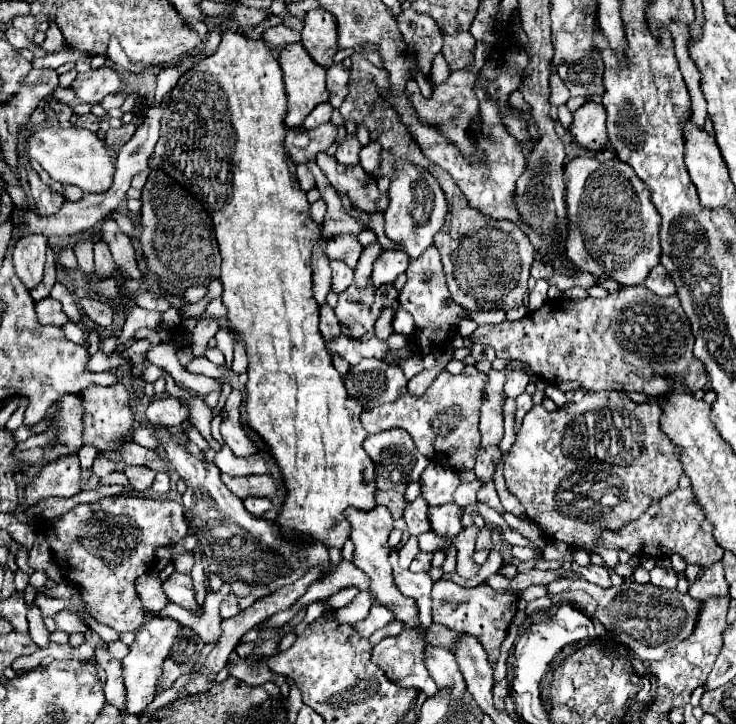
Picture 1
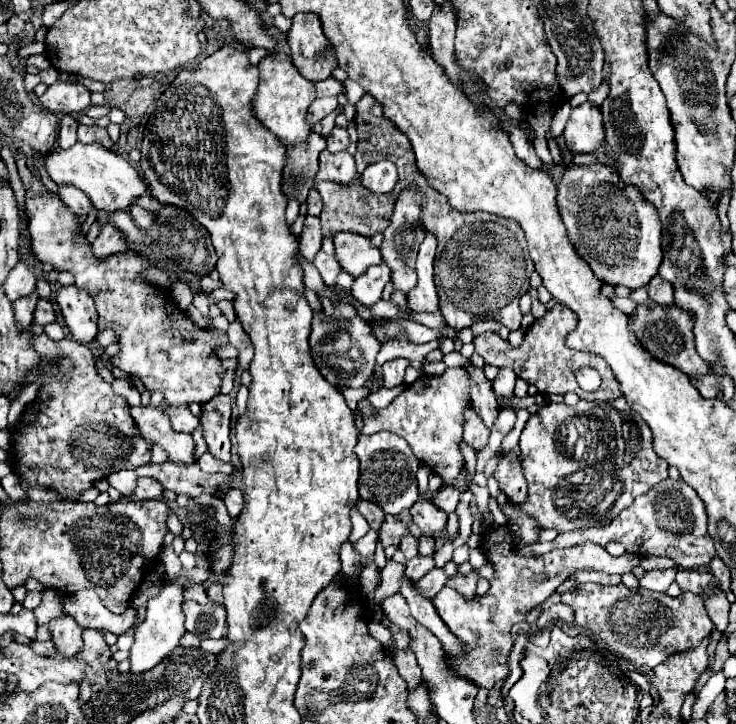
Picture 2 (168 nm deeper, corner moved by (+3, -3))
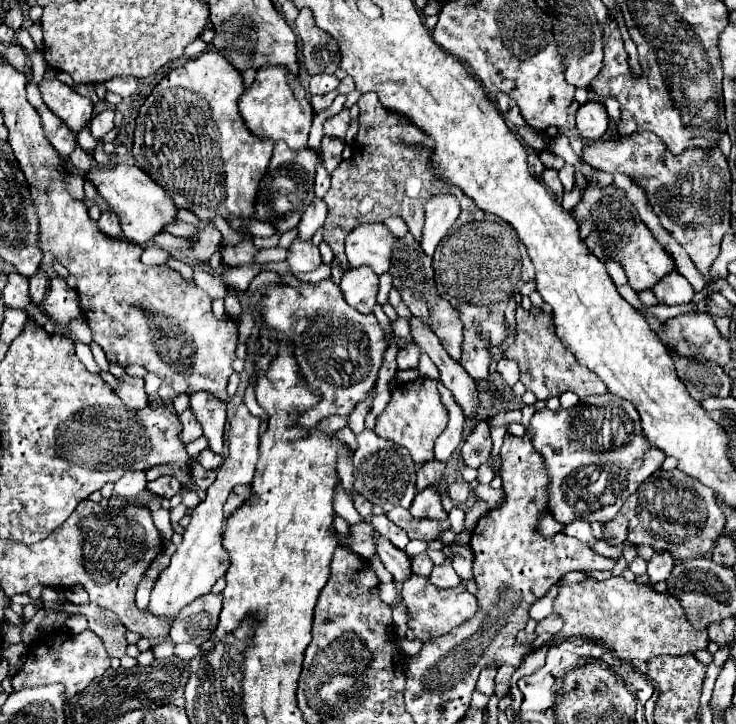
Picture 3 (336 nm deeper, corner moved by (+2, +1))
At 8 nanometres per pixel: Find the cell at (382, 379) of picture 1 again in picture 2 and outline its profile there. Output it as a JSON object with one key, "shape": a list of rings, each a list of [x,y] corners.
{"shape":[[[396,358],[396,360],[390,360],[382,366],[382,380],[374,380],[370,378],[368,380],[368,390],[370,392],[378,392],[380,388],[392,388],[392,386],[400,386],[402,380],[404,380],[404,370],[410,366],[410,362],[406,358]]]}

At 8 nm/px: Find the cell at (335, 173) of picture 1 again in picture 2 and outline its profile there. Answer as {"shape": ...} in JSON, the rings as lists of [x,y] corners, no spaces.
{"shape":[[[328,150],[320,152],[320,170],[316,180],[330,180],[330,182],[350,182],[354,180],[354,158],[348,152],[332,154]]]}

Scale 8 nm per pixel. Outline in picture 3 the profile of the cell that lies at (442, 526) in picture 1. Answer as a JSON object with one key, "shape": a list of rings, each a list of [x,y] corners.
{"shape":[[[425,488],[415,496],[415,502],[411,504],[409,512],[415,518],[431,518],[431,520],[445,520],[447,512],[441,506],[441,494],[437,488]]]}

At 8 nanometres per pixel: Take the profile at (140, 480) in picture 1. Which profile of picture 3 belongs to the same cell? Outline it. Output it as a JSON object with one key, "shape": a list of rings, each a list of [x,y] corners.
{"shape":[[[161,476],[161,478],[153,480],[153,482],[147,482],[147,490],[169,500],[171,496],[175,496],[181,490],[181,484],[173,476]]]}

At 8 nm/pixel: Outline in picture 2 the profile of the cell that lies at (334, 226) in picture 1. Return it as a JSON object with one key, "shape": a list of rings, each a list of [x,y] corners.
{"shape":[[[306,216],[298,242],[300,242],[300,254],[310,262],[322,246],[322,227],[319,217]]]}

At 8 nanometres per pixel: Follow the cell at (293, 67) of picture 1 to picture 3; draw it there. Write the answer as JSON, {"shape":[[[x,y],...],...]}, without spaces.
{"shape":[[[269,64],[257,70],[255,82],[239,98],[239,112],[253,134],[271,138],[275,142],[283,140],[293,150],[301,150],[307,146],[309,128],[315,116],[315,110],[307,100],[307,92],[301,86],[299,76],[287,72],[287,68],[283,66],[269,66]]]}

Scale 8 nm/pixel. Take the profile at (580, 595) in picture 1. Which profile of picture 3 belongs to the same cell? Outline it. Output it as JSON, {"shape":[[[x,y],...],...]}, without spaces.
{"shape":[[[551,614],[551,616],[547,616],[545,620],[541,620],[539,624],[537,624],[537,634],[543,634],[543,632],[549,632],[549,634],[559,634],[559,628],[563,628],[563,620],[559,620],[559,616],[555,616],[555,614]]]}

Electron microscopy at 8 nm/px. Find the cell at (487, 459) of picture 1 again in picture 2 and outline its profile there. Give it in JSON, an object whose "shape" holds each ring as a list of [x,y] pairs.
{"shape":[[[468,408],[468,410],[464,412],[464,440],[466,440],[474,450],[478,450],[478,448],[482,448],[482,444],[486,444],[488,434],[490,434],[490,430],[488,430],[486,424],[482,422],[482,418],[480,418],[472,408]]]}

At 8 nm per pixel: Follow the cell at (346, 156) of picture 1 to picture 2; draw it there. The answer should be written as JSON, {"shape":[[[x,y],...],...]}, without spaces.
{"shape":[[[334,126],[332,132],[326,136],[326,144],[328,144],[328,150],[330,150],[330,152],[342,152],[342,150],[346,150],[348,144],[350,144],[346,128]]]}

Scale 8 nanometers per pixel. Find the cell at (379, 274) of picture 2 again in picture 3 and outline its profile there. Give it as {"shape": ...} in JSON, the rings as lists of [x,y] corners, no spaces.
{"shape":[[[349,268],[345,270],[339,288],[353,308],[367,314],[373,312],[377,304],[379,276],[371,272],[371,268]]]}

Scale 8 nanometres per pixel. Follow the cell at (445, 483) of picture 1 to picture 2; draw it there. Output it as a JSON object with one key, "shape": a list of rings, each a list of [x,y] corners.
{"shape":[[[444,486],[444,488],[440,488],[438,492],[436,492],[436,496],[434,498],[438,498],[438,508],[442,508],[444,512],[454,512],[456,510],[456,504],[458,504],[458,488],[454,488],[454,486]]]}

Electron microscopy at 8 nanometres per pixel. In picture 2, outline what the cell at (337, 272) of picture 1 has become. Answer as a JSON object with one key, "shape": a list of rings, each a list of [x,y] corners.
{"shape":[[[322,250],[314,256],[314,260],[312,260],[312,264],[318,268],[318,272],[320,272],[320,276],[322,276],[322,280],[326,282],[326,284],[334,284],[336,282],[336,276],[340,274],[340,264],[338,264],[338,260],[334,258],[334,256],[330,256],[330,254],[324,254]]]}

